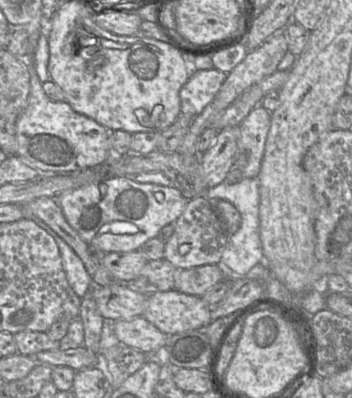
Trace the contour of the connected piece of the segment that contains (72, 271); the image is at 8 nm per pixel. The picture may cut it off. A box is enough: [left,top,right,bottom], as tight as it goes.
[32,218,91,299]

